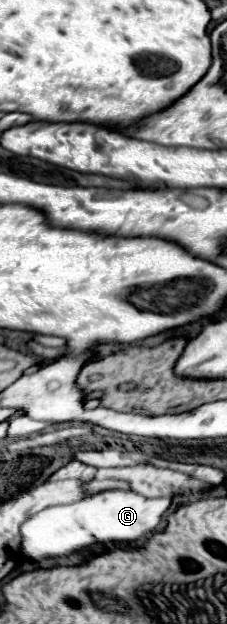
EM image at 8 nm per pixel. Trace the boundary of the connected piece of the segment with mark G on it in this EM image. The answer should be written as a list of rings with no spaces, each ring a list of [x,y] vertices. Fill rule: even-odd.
[[[102,491],[94,497],[68,503],[68,505],[54,505],[48,509],[42,509],[40,513],[32,515],[22,527],[22,545],[20,545],[20,555],[34,563],[40,565],[44,559],[50,557],[62,557],[76,553],[84,547],[96,545],[96,543],[132,543],[148,537],[154,533],[154,529],[160,525],[164,513],[168,511],[172,499],[162,497],[162,499],[150,499],[144,495],[138,495],[134,491]]]

